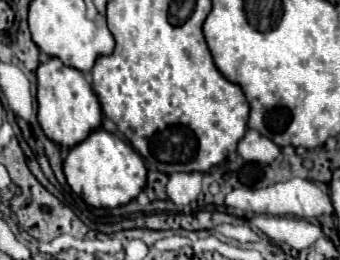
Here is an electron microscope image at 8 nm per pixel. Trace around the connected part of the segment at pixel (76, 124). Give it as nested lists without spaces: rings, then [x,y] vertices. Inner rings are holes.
[[[50,58],[48,62],[40,64],[40,68],[36,70],[38,76],[38,122],[44,130],[44,134],[56,142],[58,146],[74,146],[74,142],[82,142],[82,138],[86,138],[86,134],[90,134],[90,130],[100,130],[102,126],[102,110],[98,104],[96,94],[92,92],[92,86],[86,82],[84,74],[76,68],[68,68],[64,66],[58,58]]]

